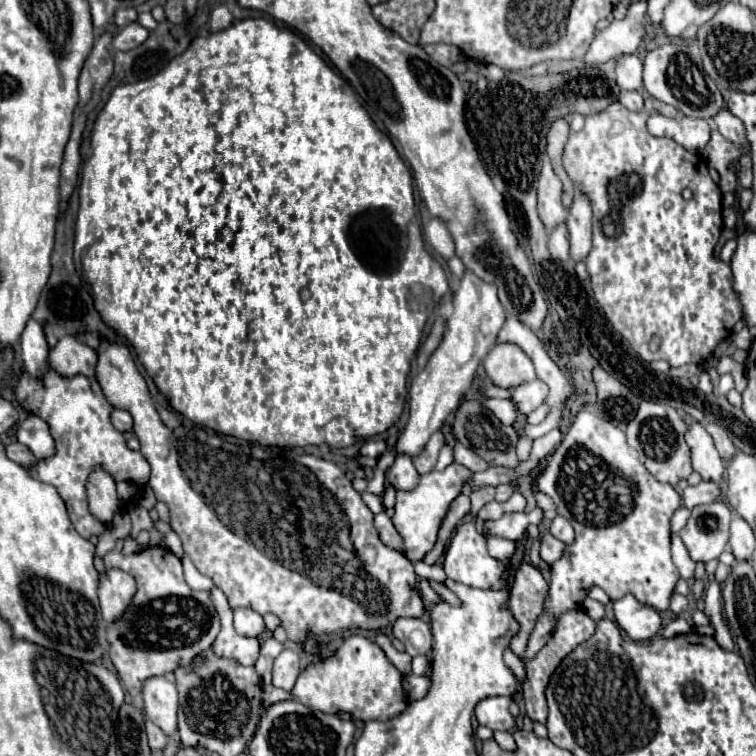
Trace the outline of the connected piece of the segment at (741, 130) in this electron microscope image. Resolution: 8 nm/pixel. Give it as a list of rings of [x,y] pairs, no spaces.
[[[727,109],[719,111],[719,115],[715,115],[713,121],[717,123],[719,133],[721,133],[725,139],[729,139],[731,143],[735,143],[735,145],[747,145],[747,143],[749,143],[743,123],[741,123],[739,119],[735,119]]]

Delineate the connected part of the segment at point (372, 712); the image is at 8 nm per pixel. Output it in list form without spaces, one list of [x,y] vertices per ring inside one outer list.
[[[351,635],[343,641],[337,655],[327,659],[327,663],[319,663],[319,667],[309,665],[299,675],[295,687],[291,689],[291,695],[299,703],[323,713],[349,711],[355,719],[361,721],[387,721],[399,715],[403,707],[407,707],[401,681],[403,675],[385,657],[383,649],[377,643],[363,635]]]

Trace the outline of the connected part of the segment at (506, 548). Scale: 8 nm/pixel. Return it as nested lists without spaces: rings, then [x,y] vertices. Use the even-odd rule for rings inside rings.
[[[487,537],[487,545],[489,545],[489,555],[503,563],[507,563],[515,553],[515,541],[503,537]]]

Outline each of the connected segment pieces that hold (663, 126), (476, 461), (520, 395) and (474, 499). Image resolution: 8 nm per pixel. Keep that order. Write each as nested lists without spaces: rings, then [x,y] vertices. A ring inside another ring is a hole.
[[[653,113],[647,121],[647,129],[657,137],[671,137],[681,147],[685,147],[691,153],[701,155],[707,139],[709,139],[709,125],[705,119],[687,119],[685,115],[681,119],[669,119],[659,113]]]
[[[455,441],[455,447],[453,447],[453,459],[455,459],[455,463],[465,465],[465,467],[471,469],[473,473],[475,473],[475,471],[485,471],[485,469],[487,469],[487,463],[485,463],[483,459],[479,459],[479,455],[477,455],[473,449],[461,445],[459,441]]]
[[[531,381],[531,383],[523,383],[517,389],[513,389],[513,403],[517,405],[519,413],[529,415],[533,409],[537,409],[539,405],[545,403],[549,393],[549,387],[543,381]]]
[[[495,487],[477,489],[477,491],[471,495],[471,515],[475,516],[477,511],[479,511],[485,503],[493,501],[493,497],[495,497]]]

